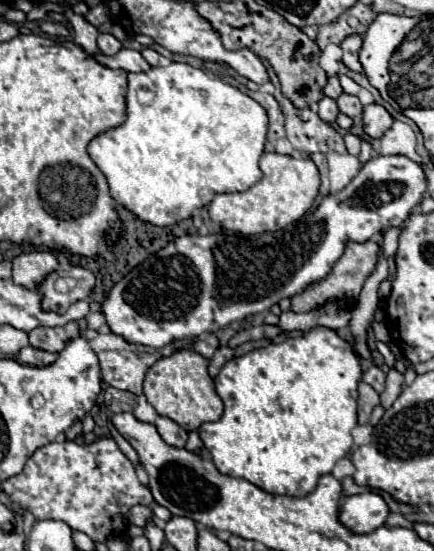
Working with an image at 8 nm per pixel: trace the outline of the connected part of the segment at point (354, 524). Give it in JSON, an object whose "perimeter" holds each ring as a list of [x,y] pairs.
{"perimeter":[[[366,492],[346,496],[340,502],[340,522],[354,534],[368,534],[380,528],[388,518],[388,506],[380,494]]]}

